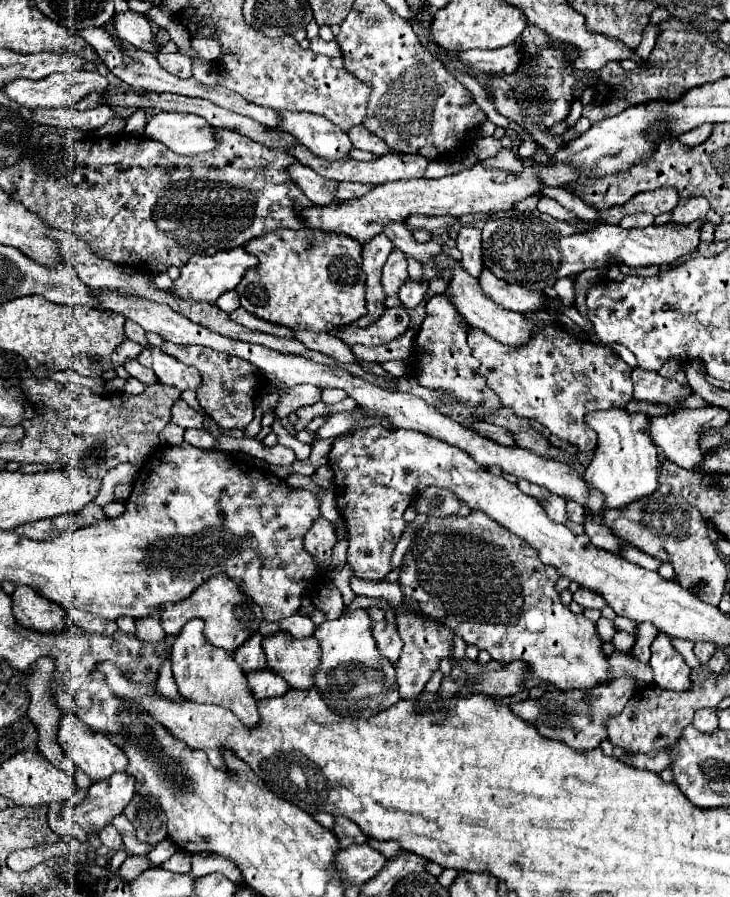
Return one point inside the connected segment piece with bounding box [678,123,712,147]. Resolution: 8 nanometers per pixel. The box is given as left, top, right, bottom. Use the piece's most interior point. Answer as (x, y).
(701, 134)

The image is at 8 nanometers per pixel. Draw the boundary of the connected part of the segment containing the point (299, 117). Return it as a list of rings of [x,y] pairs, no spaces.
[[[278,111],[280,131],[286,131],[296,137],[298,143],[308,147],[314,155],[322,159],[342,159],[350,155],[352,143],[340,127],[332,121],[298,111]]]

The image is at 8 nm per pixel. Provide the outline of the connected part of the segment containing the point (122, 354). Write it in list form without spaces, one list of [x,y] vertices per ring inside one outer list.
[[[124,339],[120,343],[120,347],[112,353],[112,361],[114,361],[114,365],[124,365],[128,359],[136,359],[140,355],[140,351],[142,351],[142,345],[138,345],[130,339]]]

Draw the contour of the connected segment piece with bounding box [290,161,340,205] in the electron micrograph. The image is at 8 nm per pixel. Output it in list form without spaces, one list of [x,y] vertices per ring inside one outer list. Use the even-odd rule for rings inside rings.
[[[298,161],[290,167],[290,175],[314,205],[338,203],[340,201],[340,199],[336,199],[338,183],[334,179],[324,179],[318,173],[314,173],[310,167],[304,167]]]

